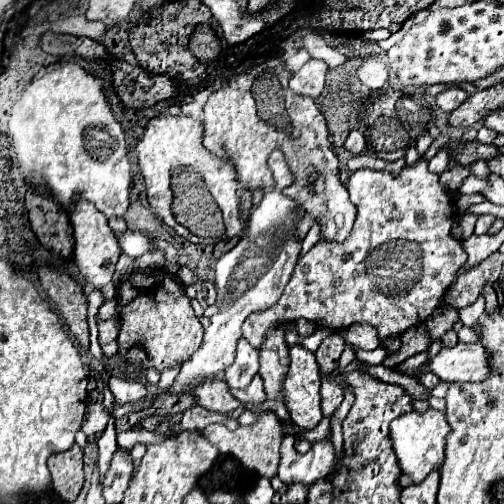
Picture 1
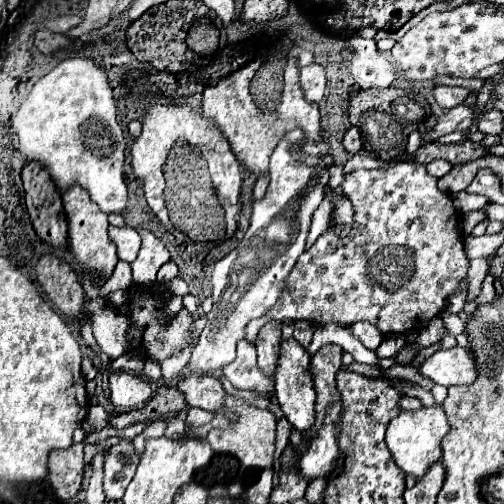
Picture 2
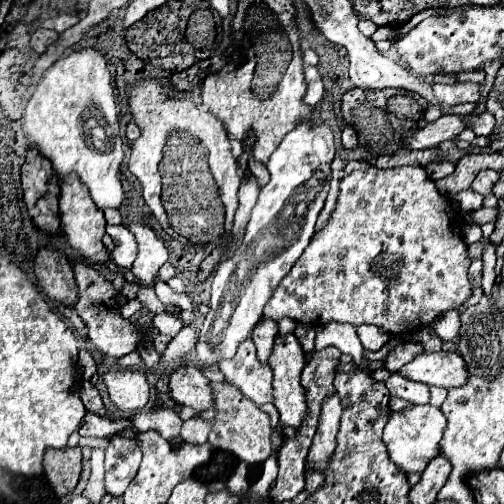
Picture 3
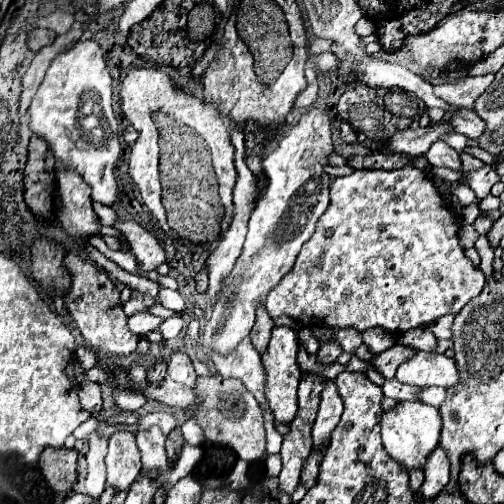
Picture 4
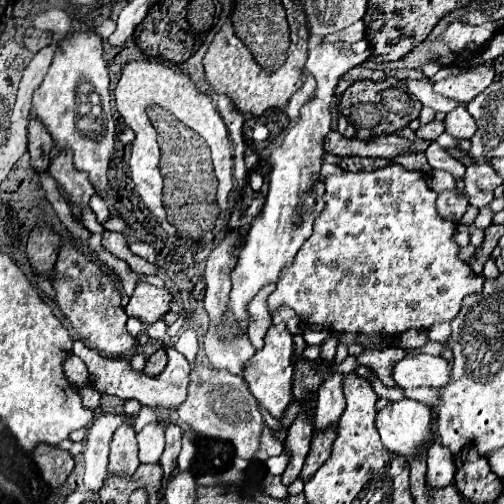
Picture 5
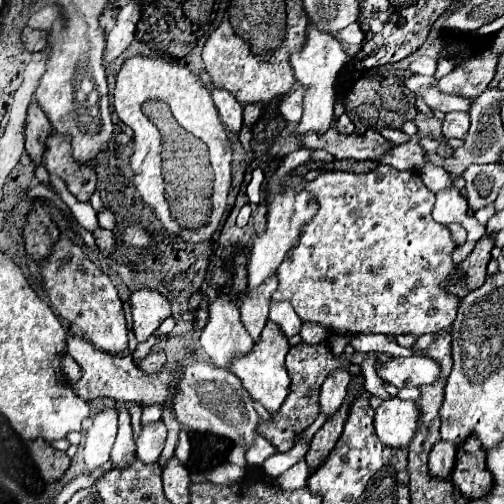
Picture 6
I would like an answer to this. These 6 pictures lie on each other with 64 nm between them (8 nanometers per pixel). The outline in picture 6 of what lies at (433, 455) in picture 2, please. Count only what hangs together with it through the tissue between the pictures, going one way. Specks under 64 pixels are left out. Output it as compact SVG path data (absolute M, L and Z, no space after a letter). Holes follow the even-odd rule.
M388 398L376 408L374 428L382 444L390 448L406 448L418 428L418 408L414 402Z

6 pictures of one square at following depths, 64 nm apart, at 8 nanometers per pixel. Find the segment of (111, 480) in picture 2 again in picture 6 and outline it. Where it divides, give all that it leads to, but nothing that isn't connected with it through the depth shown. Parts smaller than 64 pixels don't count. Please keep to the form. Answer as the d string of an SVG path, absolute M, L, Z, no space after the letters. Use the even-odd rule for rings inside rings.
M120 408L120 426L118 426L118 438L116 444L112 448L112 456L110 460L116 466L126 466L132 462L134 458L134 438L132 438L132 428L130 428L130 412L128 408Z

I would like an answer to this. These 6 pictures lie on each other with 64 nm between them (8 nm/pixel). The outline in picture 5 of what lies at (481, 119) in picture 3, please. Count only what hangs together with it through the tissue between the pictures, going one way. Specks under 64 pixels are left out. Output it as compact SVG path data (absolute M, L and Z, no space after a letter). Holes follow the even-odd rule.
M460 106L448 112L444 126L446 126L446 132L454 138L472 138L472 132L476 130L476 122L472 120L472 116L468 116L466 106Z

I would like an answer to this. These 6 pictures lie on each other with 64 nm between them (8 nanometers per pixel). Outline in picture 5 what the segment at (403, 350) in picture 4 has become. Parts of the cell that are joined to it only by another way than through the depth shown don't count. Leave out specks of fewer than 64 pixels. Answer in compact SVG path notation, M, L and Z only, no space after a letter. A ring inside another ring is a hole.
M390 346L390 348L366 348L362 354L356 356L356 360L360 364L372 368L386 386L393 387L395 382L390 378L390 370L392 370L392 364L396 360L404 358L404 354L406 352L402 348L398 348L398 346Z

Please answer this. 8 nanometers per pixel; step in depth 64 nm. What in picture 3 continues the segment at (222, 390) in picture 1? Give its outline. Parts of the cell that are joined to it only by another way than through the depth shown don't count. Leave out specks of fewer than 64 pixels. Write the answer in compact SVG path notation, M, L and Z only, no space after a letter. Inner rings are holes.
M184 362L170 374L170 398L180 406L190 406L194 410L212 408L210 382L206 376L192 364Z

